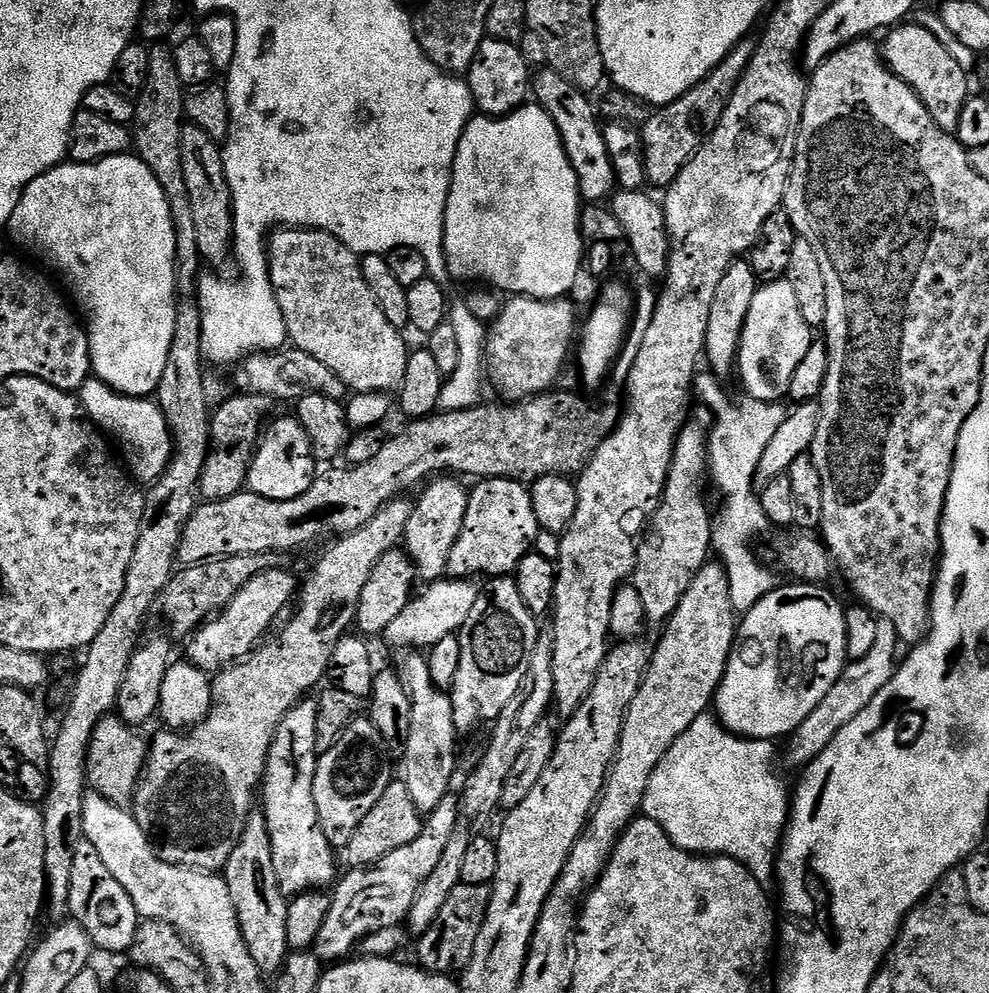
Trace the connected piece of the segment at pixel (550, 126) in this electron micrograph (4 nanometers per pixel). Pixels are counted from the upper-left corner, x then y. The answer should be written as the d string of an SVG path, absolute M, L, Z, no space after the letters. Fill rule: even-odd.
M528 102L508 116L473 115L458 142L444 215L444 253L449 277L453 281L481 280L481 285L512 296L563 299L575 286L584 263L581 211L577 175L570 166L557 126L544 108Z

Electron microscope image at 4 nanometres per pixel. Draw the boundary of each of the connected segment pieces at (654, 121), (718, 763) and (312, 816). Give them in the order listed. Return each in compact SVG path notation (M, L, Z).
M745 38L732 47L732 52L702 82L698 82L686 94L674 102L657 107L656 112L640 128L640 137L646 158L646 174L651 187L667 190L682 174L686 162L702 147L710 135L710 129L722 122L722 114L738 90L738 82L756 49L756 40Z
M715 715L694 718L686 734L682 734L678 742L670 746L662 762L658 762L650 786L646 786L643 815L658 822L682 850L709 856L732 856L762 882L771 881L776 875L776 862L790 819L790 788L784 785L776 769L776 747L773 741L750 740L729 731Z
M305 698L288 711L286 718L282 718L264 768L262 811L270 830L274 874L278 874L278 886L289 898L302 892L327 889L327 884L331 885L337 879L337 853L322 830L318 810L314 806L317 738L318 706L315 699Z

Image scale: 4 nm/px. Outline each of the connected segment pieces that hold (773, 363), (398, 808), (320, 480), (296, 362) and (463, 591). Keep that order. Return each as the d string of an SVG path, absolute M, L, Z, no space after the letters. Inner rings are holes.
M788 279L761 283L754 294L754 302L750 302L750 314L746 316L740 335L740 349L736 355L738 377L744 383L747 395L753 400L783 401L790 390L790 378L794 378L794 370L798 370L802 357L813 343L814 330L808 325L806 318L802 318L802 310L798 310L798 298Z
M393 779L390 786L382 793L382 798L374 802L370 814L358 822L358 830L354 830L350 842L342 850L342 856L348 859L347 867L369 868L374 862L386 858L386 854L394 854L402 846L410 846L418 834L422 834L425 817L414 806L414 798L410 798L410 790L406 790L403 779Z
M556 391L542 392L539 396L519 402L501 405L481 402L475 408L466 410L437 411L423 420L405 423L405 428L397 436L389 435L385 439L382 450L375 458L370 458L370 462L332 468L329 472L321 471L313 480L310 490L306 490L306 494L298 494L298 498L271 500L243 490L227 500L201 503L182 530L179 563L187 566L202 564L205 560L221 560L223 556L261 556L263 552L283 554L295 548L304 548L315 540L324 540L327 536L348 536L354 530L366 526L366 522L370 522L370 518L374 518L374 514L378 514L378 510L385 508L391 500L403 497L407 488L437 474L452 473L461 477L521 482L531 482L543 476L575 477L583 468L587 468L598 448L615 431L621 409L612 404L591 404L586 397L576 392Z
M285 346L275 352L257 352L254 356L246 356L235 365L236 384L241 393L262 394L272 397L273 401L289 400L295 402L305 394L322 394L326 398L343 401L350 389L344 385L342 378L330 370L318 358L306 354L301 348Z
M441 578L431 581L424 593L417 595L408 601L408 605L390 622L382 636L390 643L407 649L413 646L415 649L428 650L432 645L442 642L442 638L454 636L464 627L466 618L470 618L470 610L474 610L474 602L478 602L482 591L481 585L468 578ZM407 644L412 644L408 645Z

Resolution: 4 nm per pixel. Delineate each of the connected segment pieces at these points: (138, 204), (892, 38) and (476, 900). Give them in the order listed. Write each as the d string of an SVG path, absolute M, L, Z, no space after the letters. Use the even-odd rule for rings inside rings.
M125 154L123 156L111 156L98 161L97 164L65 162L58 165L57 168L51 168L46 174L34 178L34 182L30 182L30 186L24 188L18 206L8 220L6 232L7 235L12 235L14 243L29 248L36 256L41 256L68 283L68 288L72 291L73 296L71 296L71 299L74 304L74 299L76 299L77 305L75 304L75 307L82 313L82 320L86 325L88 349L92 355L92 372L95 379L106 382L115 392L120 392L124 396L151 397L156 391L158 382L162 382L162 370L166 370L166 358L170 354L170 342L174 338L174 318L176 317L178 299L176 290L176 235L174 234L172 211L166 202L166 194L162 190L162 186L158 186L158 178L154 178L154 174L140 161L140 157L135 154Z
M904 22L899 26L893 27L887 33L888 36L888 52L886 48L886 60L896 75L901 76L908 85L922 98L922 102L926 106L926 110L930 110L930 114L934 118L934 122L942 130L955 134L958 130L958 121L962 118L962 108L966 106L970 95L968 89L969 73L958 66L958 61L950 51L942 43L938 42L929 30L923 29L922 26L913 22Z
M459 884L450 890L450 898L446 898L446 906L438 910L438 918L419 937L416 956L419 967L425 972L437 974L460 974L470 962L474 954L474 942L478 942L478 930L482 930L482 922L486 910L490 906L492 889L487 884Z

